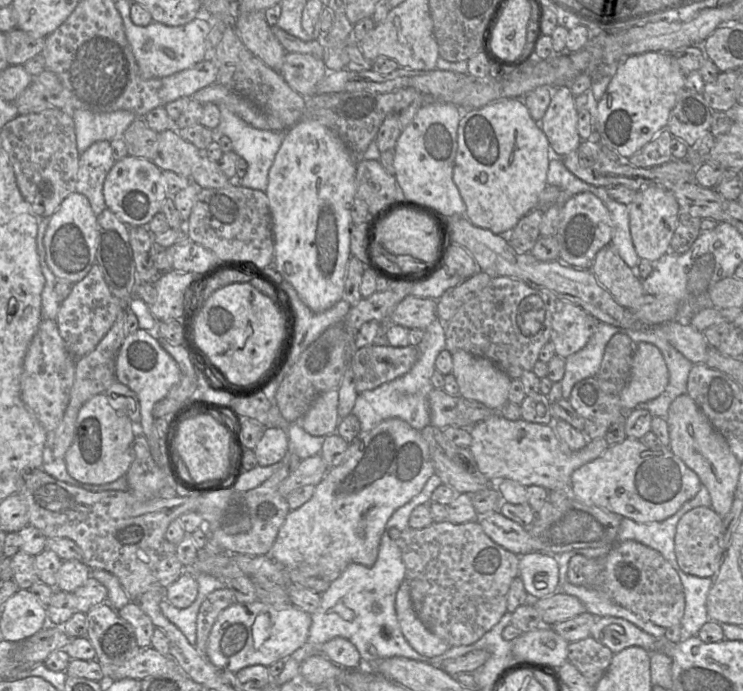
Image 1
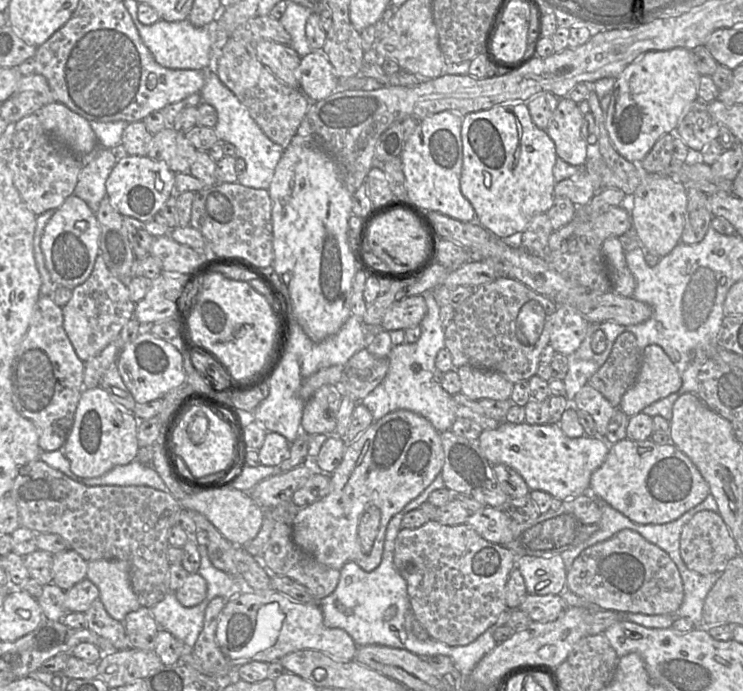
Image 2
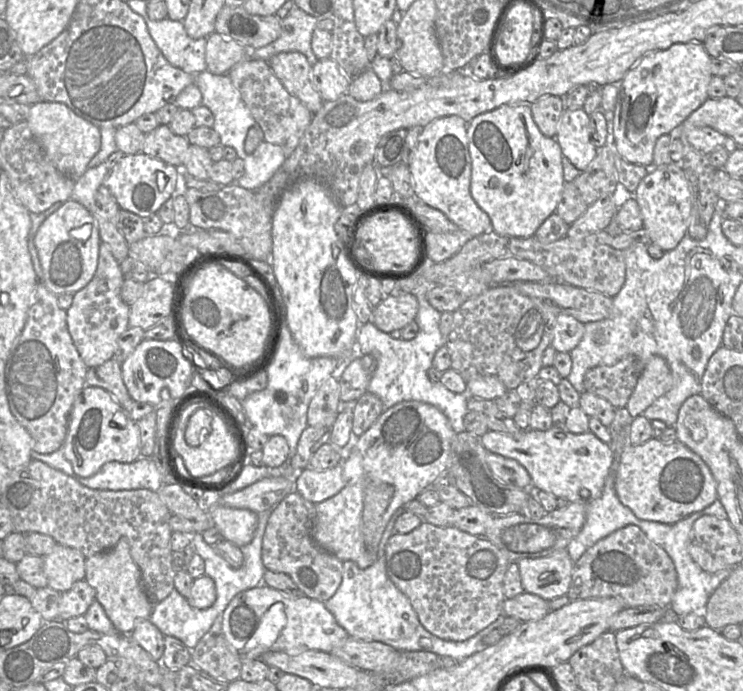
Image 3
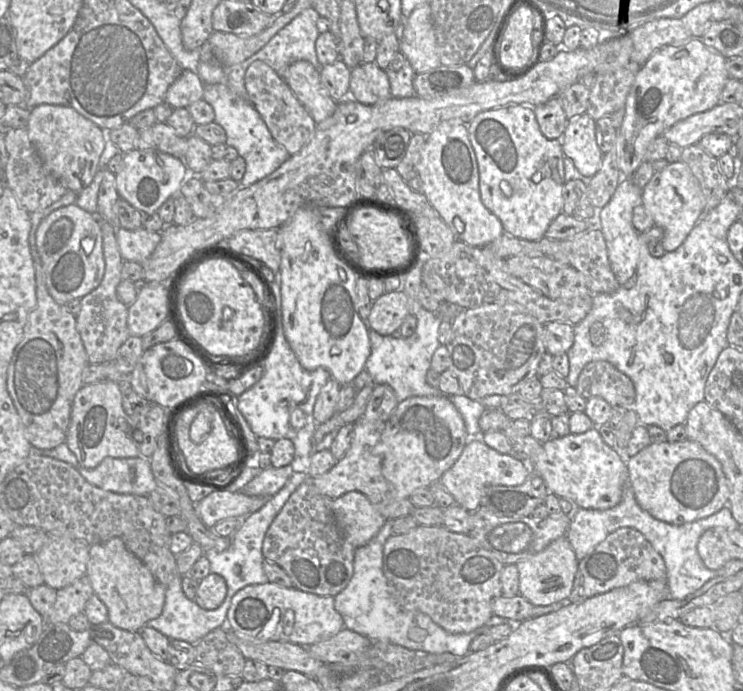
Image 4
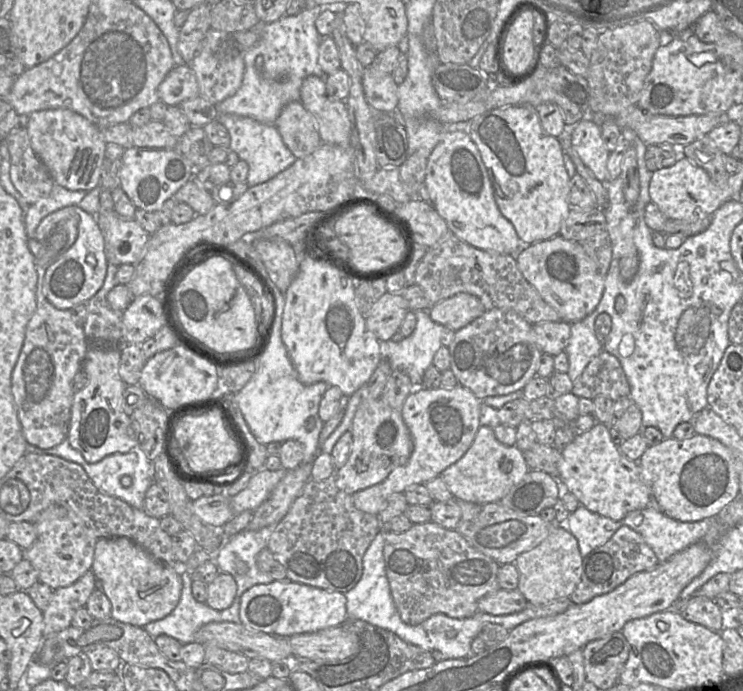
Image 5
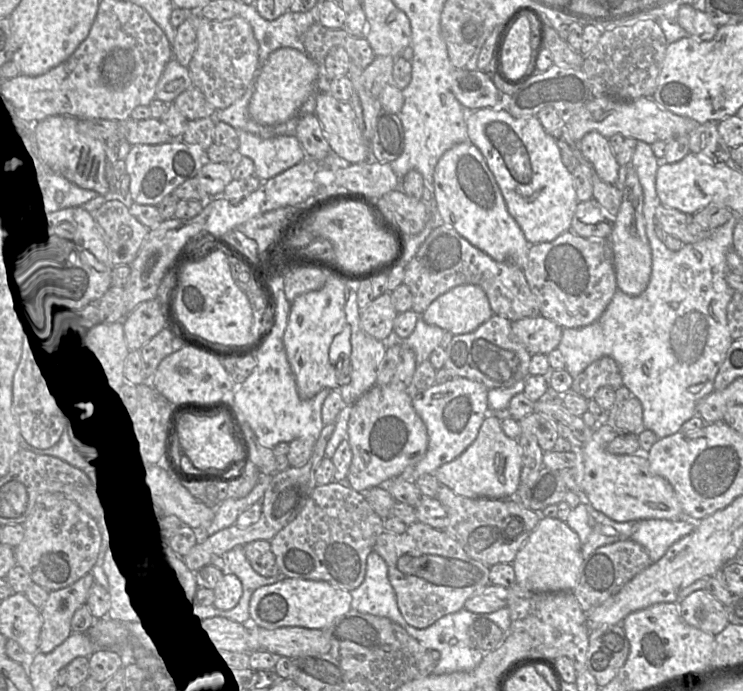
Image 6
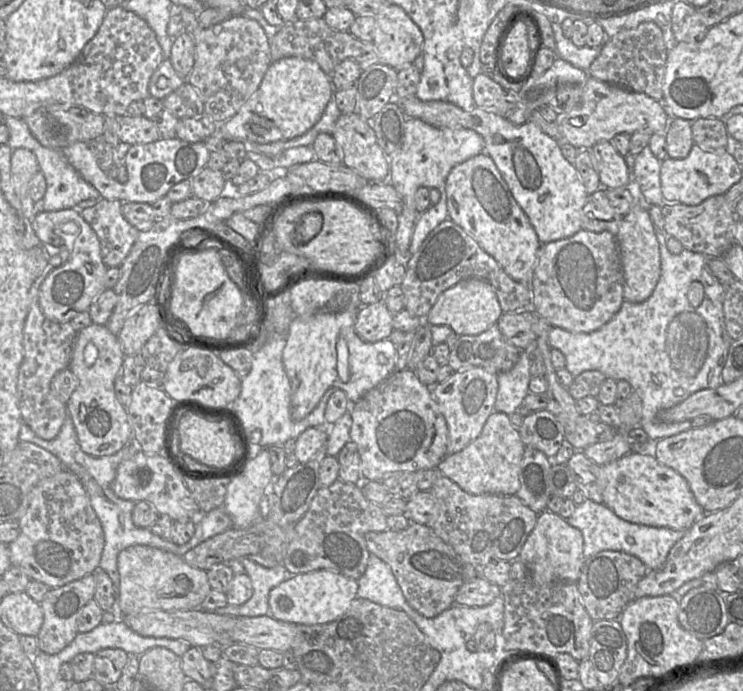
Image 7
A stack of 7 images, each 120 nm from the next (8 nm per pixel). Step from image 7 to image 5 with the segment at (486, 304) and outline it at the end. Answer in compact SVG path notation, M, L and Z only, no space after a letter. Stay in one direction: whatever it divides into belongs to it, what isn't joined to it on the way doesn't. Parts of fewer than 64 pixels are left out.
M460 292L431 306L428 314L434 322L457 331L485 311L486 309L478 297Z

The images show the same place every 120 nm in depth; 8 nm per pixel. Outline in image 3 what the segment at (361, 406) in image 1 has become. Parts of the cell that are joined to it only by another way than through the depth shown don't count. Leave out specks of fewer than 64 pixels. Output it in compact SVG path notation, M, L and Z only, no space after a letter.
M421 283L411 292L419 303L415 318L419 331L412 340L393 339L389 334L379 330L372 322L367 322L360 325L354 349L347 355L369 354L377 360L377 368L370 378L367 392L380 398L384 411L402 401L419 401L430 404L447 417L453 431L457 434L465 431L463 420L468 412L469 395L451 392L440 382L431 382L428 378L428 370L433 367L433 357L446 341L439 329L441 312L432 307L426 297L428 290L433 285L438 284Z

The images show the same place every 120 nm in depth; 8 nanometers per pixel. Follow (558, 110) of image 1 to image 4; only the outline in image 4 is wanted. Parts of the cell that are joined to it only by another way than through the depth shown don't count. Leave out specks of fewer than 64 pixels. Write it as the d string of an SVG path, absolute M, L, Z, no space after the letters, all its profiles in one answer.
M583 113L568 120L561 138L564 156L569 157L586 177L597 173L604 155L597 144L595 130L596 120Z

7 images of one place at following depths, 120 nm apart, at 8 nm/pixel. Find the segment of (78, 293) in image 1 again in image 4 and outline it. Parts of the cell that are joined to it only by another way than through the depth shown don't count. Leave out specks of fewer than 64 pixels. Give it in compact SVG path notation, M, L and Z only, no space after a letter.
M100 221L100 228L105 272L99 286L81 298L81 310L76 316L76 329L90 364L114 362L118 349L130 335L127 325L128 306L123 304L116 294L117 286L122 281L121 269L124 261L116 240L117 227L106 221Z

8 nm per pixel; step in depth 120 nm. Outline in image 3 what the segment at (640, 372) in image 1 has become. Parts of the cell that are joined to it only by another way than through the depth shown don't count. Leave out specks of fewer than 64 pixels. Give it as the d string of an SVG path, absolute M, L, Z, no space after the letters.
M652 356L645 364L626 408L633 418L642 413L659 397L673 387L673 376L666 360Z

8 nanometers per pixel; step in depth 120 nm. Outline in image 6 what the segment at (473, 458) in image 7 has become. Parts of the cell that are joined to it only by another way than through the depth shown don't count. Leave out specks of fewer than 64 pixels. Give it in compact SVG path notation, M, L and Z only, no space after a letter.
M488 414L476 439L454 460L443 464L433 473L440 485L467 498L514 498L520 485L521 449L517 439L509 438L501 428L501 421Z

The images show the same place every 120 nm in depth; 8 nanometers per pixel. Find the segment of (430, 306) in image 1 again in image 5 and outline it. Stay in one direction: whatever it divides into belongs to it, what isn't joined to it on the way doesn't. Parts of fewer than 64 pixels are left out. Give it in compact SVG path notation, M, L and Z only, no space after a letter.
M386 292L372 305L365 319L366 328L379 341L390 340L399 332L408 311L408 303L401 293Z

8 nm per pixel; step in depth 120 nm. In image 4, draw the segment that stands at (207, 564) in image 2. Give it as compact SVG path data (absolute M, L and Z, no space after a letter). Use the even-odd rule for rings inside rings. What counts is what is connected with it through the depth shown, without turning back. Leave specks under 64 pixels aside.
M308 472L294 473L288 480L286 485L272 496L267 503L256 512L247 515L240 520L240 525L231 536L231 544L229 548L223 552L218 552L215 549L204 550L203 555L206 556L210 562L211 573L218 574L225 579L227 585L227 594L222 603L224 605L226 600L232 600L232 597L240 589L254 584L265 584L268 582L263 571L263 554L262 546L264 537L271 523L283 508L289 497L293 492L308 479ZM237 565L241 568L240 574L234 572L234 566Z

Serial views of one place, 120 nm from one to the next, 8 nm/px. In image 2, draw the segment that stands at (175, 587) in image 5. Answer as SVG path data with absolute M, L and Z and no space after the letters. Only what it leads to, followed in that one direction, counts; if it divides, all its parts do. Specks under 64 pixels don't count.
M100 559L88 562L86 578L99 589L99 600L114 619L124 622L128 613L141 605L129 576L129 566L119 559Z

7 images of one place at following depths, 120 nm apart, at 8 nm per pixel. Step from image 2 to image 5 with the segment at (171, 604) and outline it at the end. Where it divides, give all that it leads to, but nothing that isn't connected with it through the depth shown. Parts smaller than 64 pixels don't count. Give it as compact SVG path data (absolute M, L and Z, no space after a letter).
M185 565L179 569L183 588L178 605L166 617L148 623L144 630L153 638L159 635L170 636L181 644L195 642L195 633L210 622L230 622L223 615L228 614L231 606L225 610L216 610L206 603L197 602L192 595L191 571Z

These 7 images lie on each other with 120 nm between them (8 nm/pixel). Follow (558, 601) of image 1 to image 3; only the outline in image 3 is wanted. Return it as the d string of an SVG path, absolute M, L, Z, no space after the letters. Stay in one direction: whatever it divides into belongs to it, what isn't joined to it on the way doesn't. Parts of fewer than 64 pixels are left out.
M525 591L503 603L503 614L521 622L540 620L549 612L549 601Z

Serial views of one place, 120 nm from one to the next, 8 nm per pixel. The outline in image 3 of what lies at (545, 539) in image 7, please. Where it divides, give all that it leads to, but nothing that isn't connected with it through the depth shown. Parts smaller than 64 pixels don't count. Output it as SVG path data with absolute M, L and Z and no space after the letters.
M560 549L545 557L524 558L517 561L525 592L551 601L567 595L571 583L573 562L567 549Z

